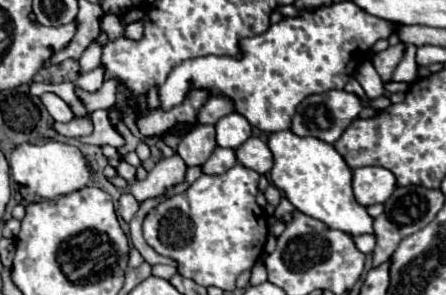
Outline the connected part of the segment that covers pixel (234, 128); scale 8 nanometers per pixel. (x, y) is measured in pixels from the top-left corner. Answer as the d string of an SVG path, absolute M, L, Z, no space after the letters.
M234 112L216 122L216 142L222 148L238 148L252 134L252 126L242 114Z

